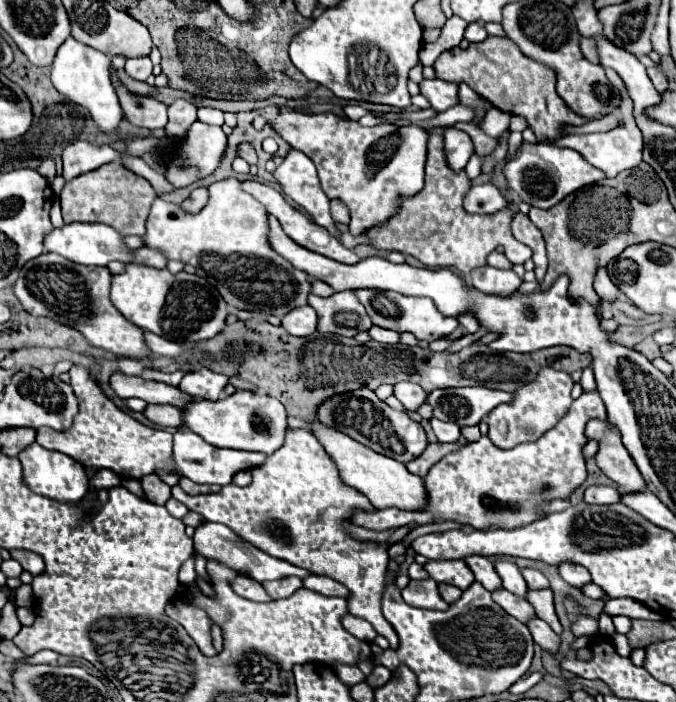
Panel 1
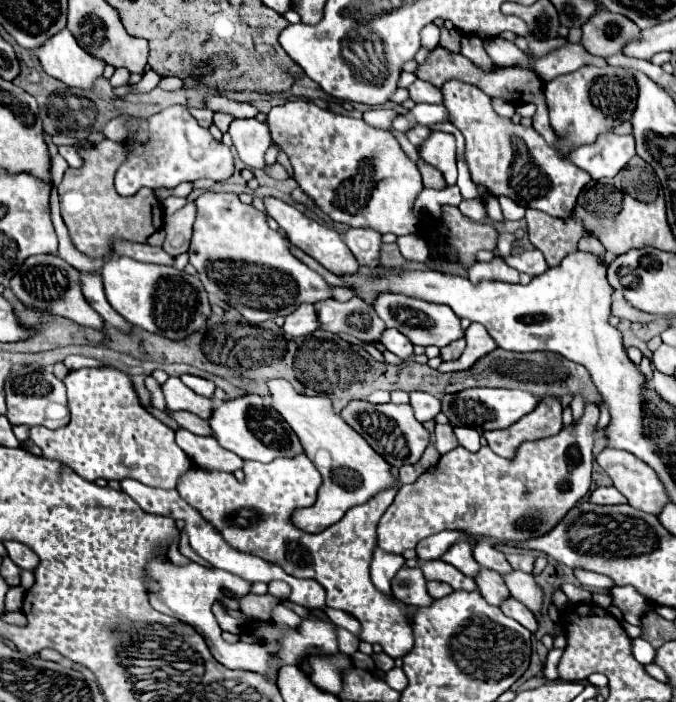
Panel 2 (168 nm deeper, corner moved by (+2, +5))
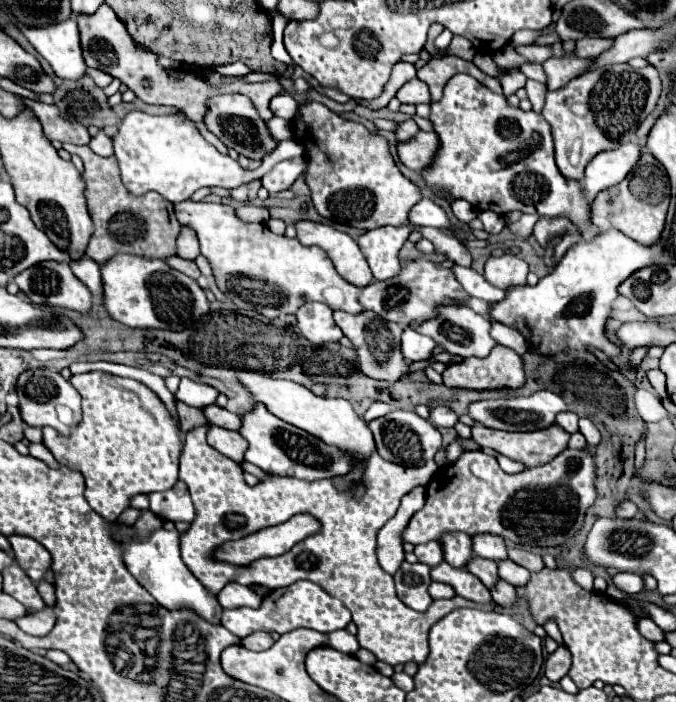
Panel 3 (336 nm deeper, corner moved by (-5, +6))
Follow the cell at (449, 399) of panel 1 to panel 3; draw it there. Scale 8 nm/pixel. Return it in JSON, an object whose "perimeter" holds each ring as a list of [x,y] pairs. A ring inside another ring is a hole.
{"perimeter":[[[542,390],[532,396],[516,396],[516,398],[496,398],[496,400],[484,400],[470,404],[470,416],[488,428],[506,430],[506,432],[532,432],[532,430],[544,430],[554,424],[556,414],[566,412],[568,406],[560,396],[554,392]]]}

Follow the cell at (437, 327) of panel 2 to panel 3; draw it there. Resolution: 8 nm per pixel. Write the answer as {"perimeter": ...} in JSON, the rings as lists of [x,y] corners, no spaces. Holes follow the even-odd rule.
{"perimeter":[[[440,308],[438,318],[414,328],[462,358],[484,358],[496,346],[490,336],[490,322],[470,308]]]}

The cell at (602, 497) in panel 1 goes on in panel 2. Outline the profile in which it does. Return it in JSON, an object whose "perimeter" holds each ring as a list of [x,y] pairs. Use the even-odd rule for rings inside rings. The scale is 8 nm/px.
{"perimeter":[[[597,487],[595,491],[591,491],[591,497],[589,499],[593,503],[597,503],[597,505],[617,505],[617,503],[625,503],[625,497],[615,487]]]}

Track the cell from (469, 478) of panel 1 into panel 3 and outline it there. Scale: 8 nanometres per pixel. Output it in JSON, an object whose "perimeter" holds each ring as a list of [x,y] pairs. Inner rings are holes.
{"perimeter":[[[564,450],[560,452],[552,462],[538,466],[538,468],[526,468],[520,474],[506,474],[494,456],[488,456],[486,452],[464,452],[454,464],[442,466],[434,480],[426,486],[428,496],[426,504],[420,512],[416,512],[404,530],[402,538],[410,544],[422,544],[430,540],[438,540],[444,532],[466,532],[470,536],[490,532],[498,534],[506,540],[512,540],[514,544],[534,544],[534,546],[560,546],[568,538],[572,538],[584,522],[584,514],[588,506],[596,500],[594,490],[594,454],[580,452],[580,450]]]}

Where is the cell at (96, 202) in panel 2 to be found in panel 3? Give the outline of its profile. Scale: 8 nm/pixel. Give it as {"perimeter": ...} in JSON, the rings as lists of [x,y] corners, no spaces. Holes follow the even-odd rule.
{"perimeter":[[[63,144],[62,148],[71,155],[78,155],[84,162],[84,182],[86,182],[86,200],[88,212],[96,226],[86,256],[104,264],[118,252],[148,256],[148,258],[168,258],[176,254],[176,238],[180,234],[180,222],[174,216],[174,204],[164,200],[156,192],[144,196],[134,196],[126,190],[120,180],[118,162],[114,156],[102,158],[96,156],[88,146]]]}

